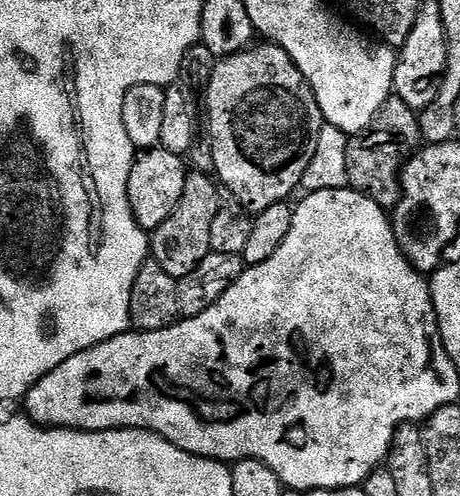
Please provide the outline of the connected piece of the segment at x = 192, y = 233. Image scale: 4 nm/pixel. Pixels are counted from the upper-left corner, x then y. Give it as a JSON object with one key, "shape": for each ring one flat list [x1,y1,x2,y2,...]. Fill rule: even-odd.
{"shape":[[195,171,187,172,186,182,184,183,184,195,180,195,180,203,176,203,176,211,160,223,149,234,150,253,152,260,160,263,168,275,176,279,184,275,192,275,200,263,211,252,211,230,215,220,217,208,220,207,220,200,217,194,219,182,209,173,199,173]]}

